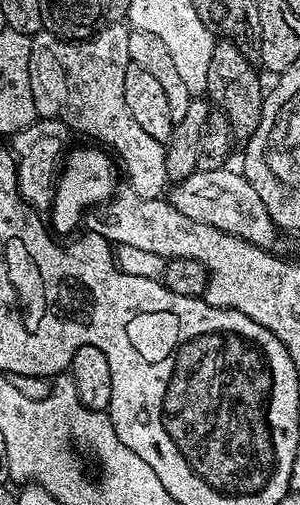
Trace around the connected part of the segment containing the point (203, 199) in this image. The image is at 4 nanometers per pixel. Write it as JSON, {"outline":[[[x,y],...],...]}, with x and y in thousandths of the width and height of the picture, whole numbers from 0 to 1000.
{"outline":[[[750,331],[690,341],[647,341],[627,352],[590,358],[563,374],[563,402],[600,424],[640,432],[650,440],[693,442],[723,455],[793,467],[860,491],[910,493],[913,473],[933,459],[880,408],[873,382],[820,358],[803,339],[767,339],[763,331]]]}

